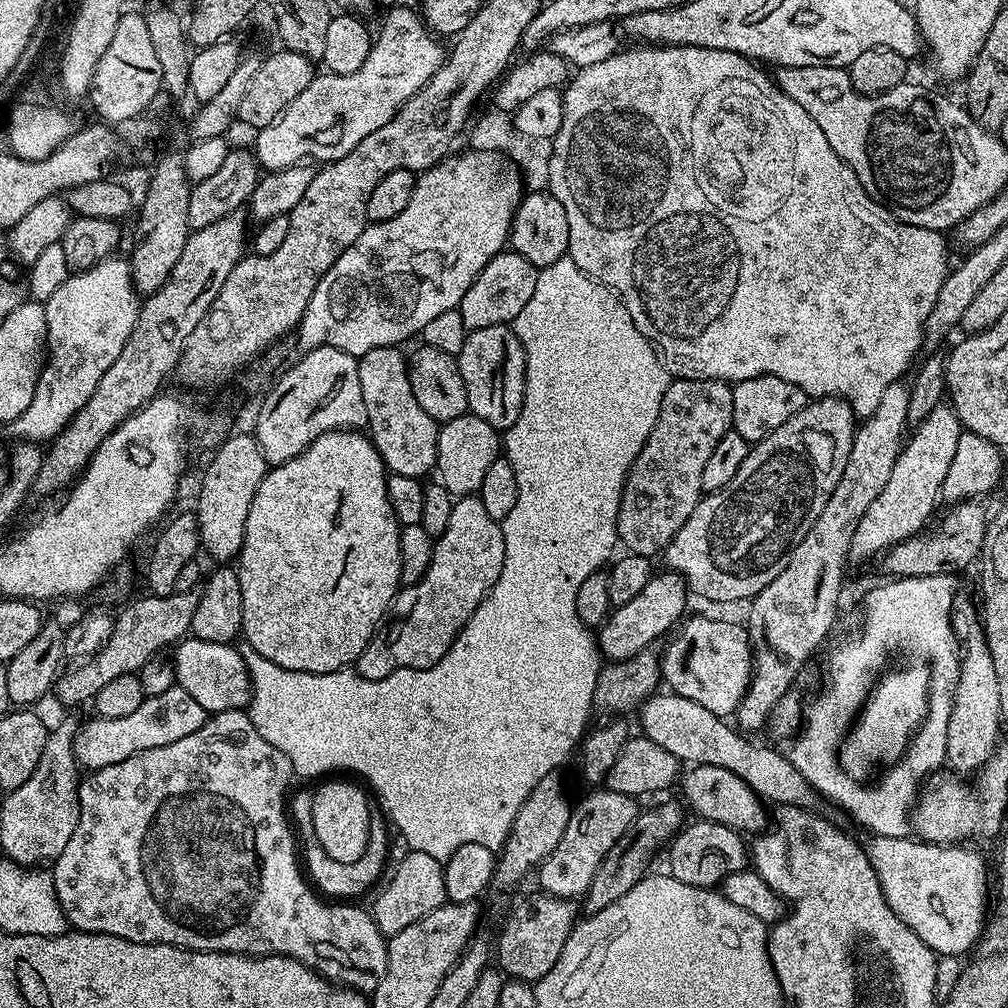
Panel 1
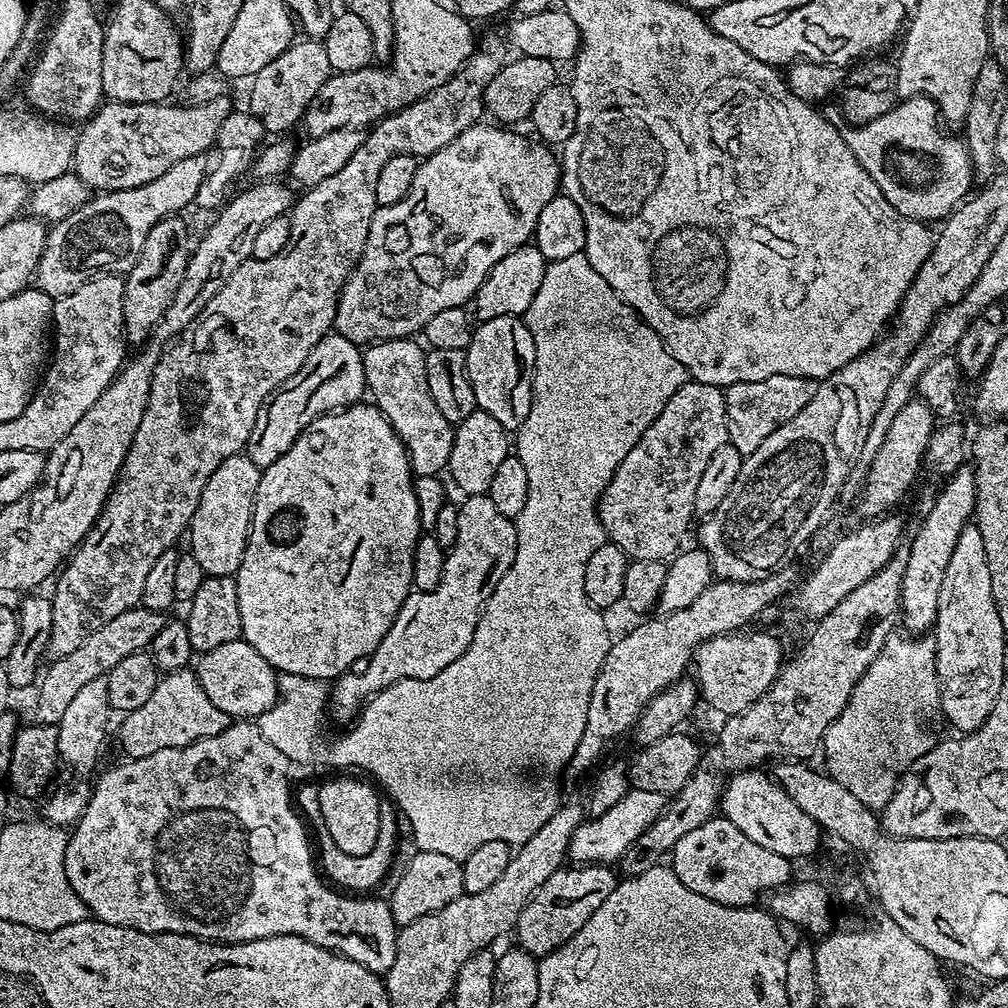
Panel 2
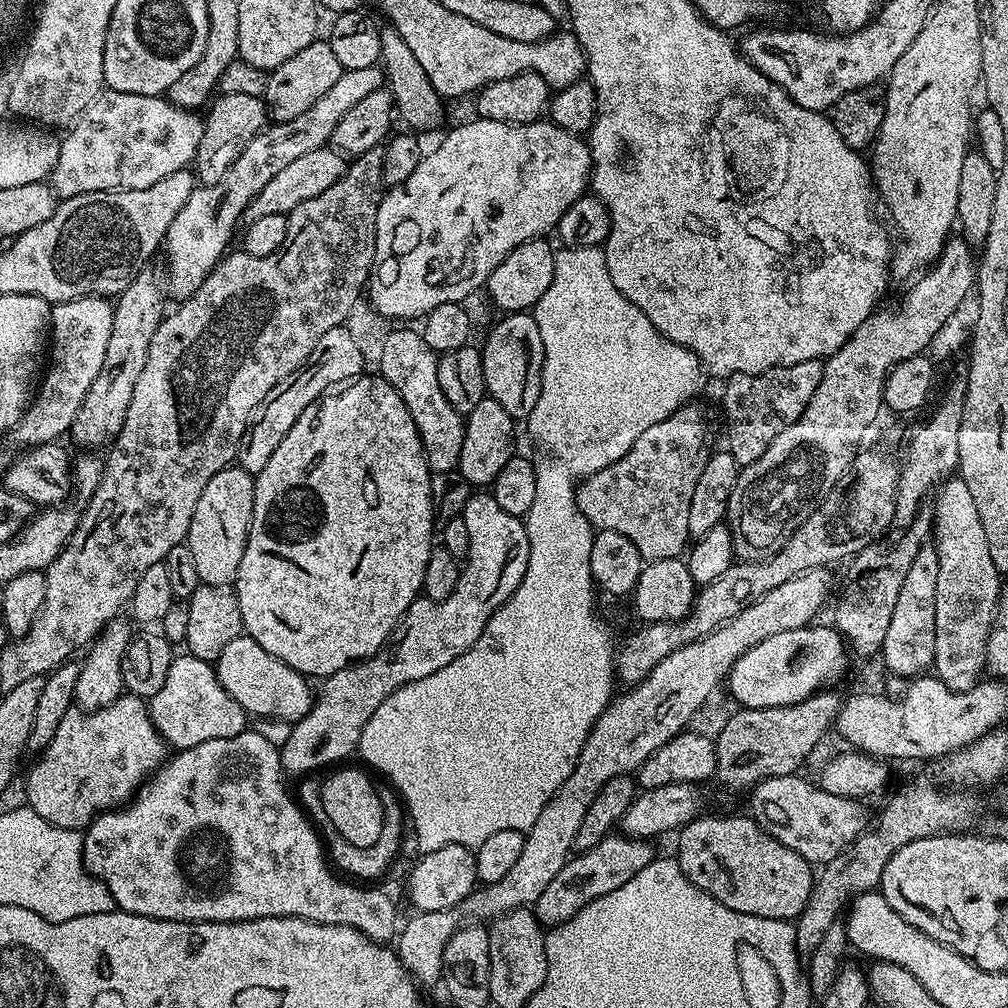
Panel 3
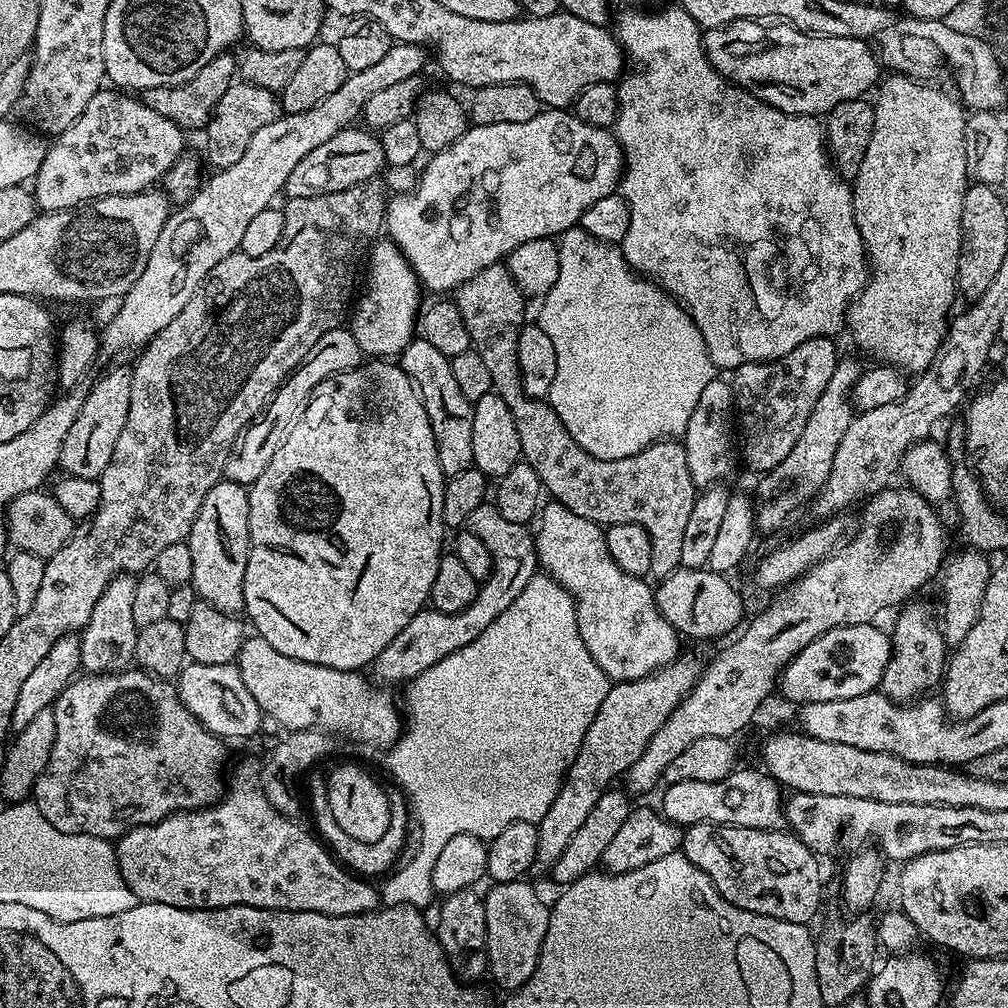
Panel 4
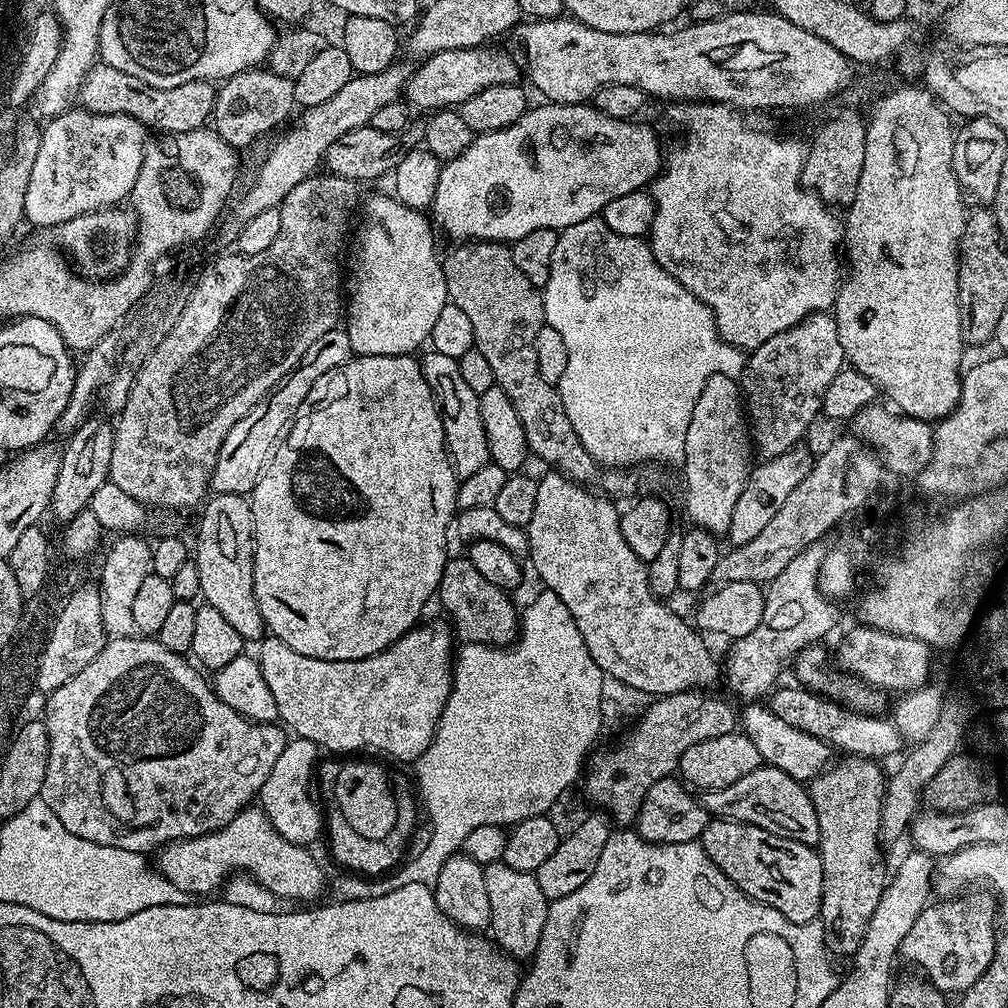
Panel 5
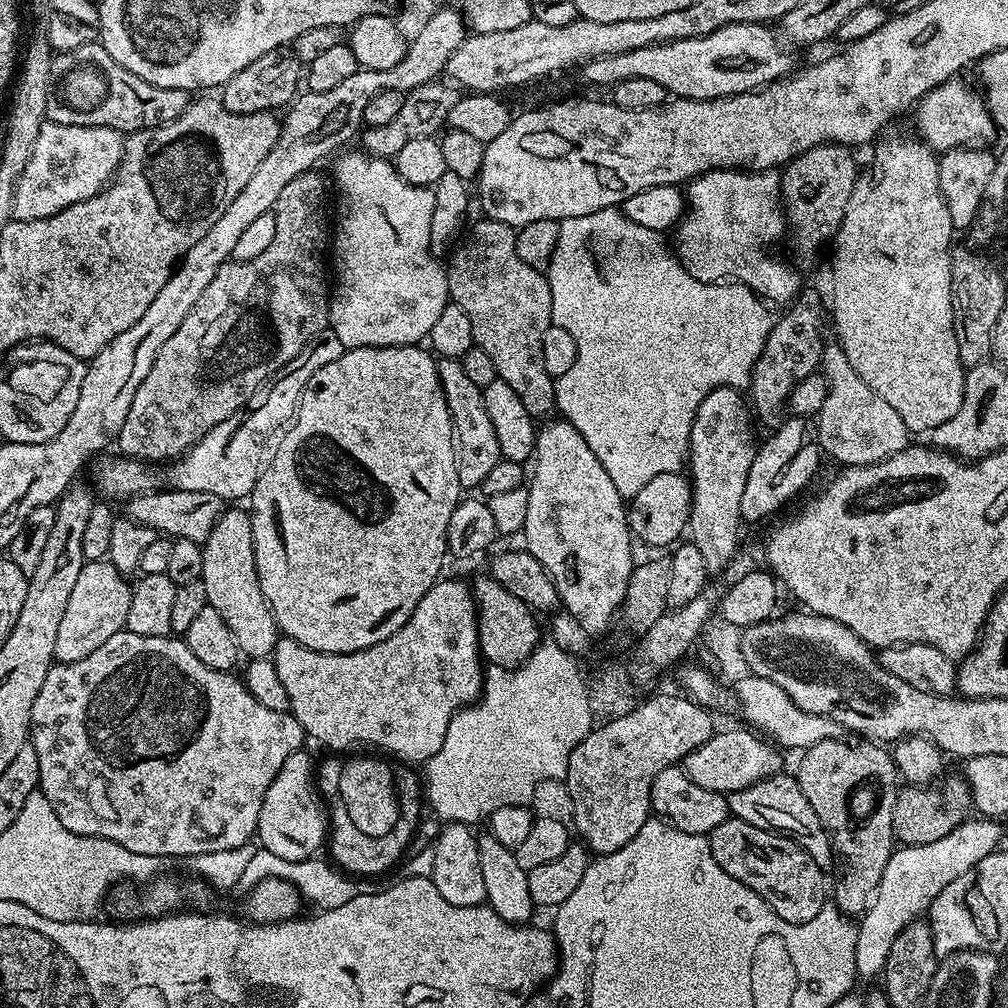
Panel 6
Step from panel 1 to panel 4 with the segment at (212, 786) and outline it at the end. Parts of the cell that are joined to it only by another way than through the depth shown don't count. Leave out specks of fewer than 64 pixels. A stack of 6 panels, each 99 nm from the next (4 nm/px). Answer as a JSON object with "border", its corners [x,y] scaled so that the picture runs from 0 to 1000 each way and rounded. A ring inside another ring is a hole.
{"border":[[[242,758],[234,766],[234,775],[229,775],[228,781],[223,785],[221,791],[214,795],[208,802],[195,804],[193,806],[174,806],[171,810],[161,812],[152,817],[137,819],[114,834],[115,854],[117,863],[129,879],[129,883],[135,888],[136,894],[144,897],[164,897],[165,899],[177,899],[178,901],[223,901],[239,897],[240,899],[252,899],[253,901],[267,901],[277,905],[314,905],[315,907],[327,907],[328,909],[350,909],[356,905],[374,904],[377,897],[376,884],[368,881],[364,872],[358,871],[338,859],[328,844],[309,824],[305,825],[300,818],[294,817],[291,811],[282,810],[264,792],[260,781],[256,762],[250,758]]]}

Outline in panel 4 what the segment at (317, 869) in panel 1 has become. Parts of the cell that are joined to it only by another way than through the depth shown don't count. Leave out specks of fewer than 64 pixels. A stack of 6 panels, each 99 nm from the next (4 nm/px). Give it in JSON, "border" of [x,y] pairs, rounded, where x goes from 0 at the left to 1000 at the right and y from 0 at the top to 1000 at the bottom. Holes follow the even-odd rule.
{"border":[[[311,765],[304,774],[304,786],[310,789],[310,810],[313,813],[313,824],[316,832],[327,842],[330,849],[346,865],[358,871],[370,871],[369,869],[380,870],[390,864],[393,853],[400,843],[401,829],[404,827],[404,815],[407,811],[407,799],[400,786],[389,784],[385,786],[387,796],[387,819],[383,827],[375,835],[355,835],[331,815],[331,807],[327,804],[327,792],[325,791],[325,775],[319,765]],[[311,769],[311,770],[310,770]],[[310,770],[310,771],[309,771]],[[307,773],[307,774],[306,774]],[[317,824],[317,825],[316,825]],[[381,865],[381,866],[380,866]]]}

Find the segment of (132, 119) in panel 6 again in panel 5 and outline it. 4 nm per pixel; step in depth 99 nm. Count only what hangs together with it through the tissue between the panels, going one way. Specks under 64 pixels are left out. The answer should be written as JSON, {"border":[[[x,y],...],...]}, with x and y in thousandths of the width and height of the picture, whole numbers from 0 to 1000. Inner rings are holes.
{"border":[[[96,62],[85,73],[77,99],[84,111],[125,113],[152,132],[181,133],[185,129],[201,127],[211,118],[215,88],[208,79],[181,81],[181,85],[172,87],[154,87],[129,73],[121,73],[121,69],[113,69],[113,65]]]}

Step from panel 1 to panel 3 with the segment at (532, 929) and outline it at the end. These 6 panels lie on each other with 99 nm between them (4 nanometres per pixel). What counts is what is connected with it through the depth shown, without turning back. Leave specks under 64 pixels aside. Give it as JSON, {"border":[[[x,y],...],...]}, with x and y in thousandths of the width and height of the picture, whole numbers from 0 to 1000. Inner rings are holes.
{"border":[[[604,827],[596,837],[589,839],[584,845],[568,848],[554,863],[554,868],[546,874],[546,879],[538,883],[530,898],[532,910],[537,918],[551,919],[560,917],[573,903],[577,903],[585,895],[597,891],[597,887],[605,887],[605,883],[613,883],[613,879],[621,879],[633,863],[645,859],[649,845],[642,832],[626,827]]]}

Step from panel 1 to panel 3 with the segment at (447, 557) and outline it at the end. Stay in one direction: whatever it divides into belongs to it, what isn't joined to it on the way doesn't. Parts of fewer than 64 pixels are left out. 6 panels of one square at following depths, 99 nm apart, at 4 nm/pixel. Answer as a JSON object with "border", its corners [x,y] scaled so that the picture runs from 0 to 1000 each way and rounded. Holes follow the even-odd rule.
{"border":[[[473,487],[462,498],[459,506],[460,521],[464,531],[464,551],[456,563],[456,571],[452,575],[452,583],[440,595],[415,593],[406,601],[404,609],[394,619],[384,639],[376,643],[364,655],[347,659],[335,665],[330,671],[320,672],[318,683],[313,691],[310,703],[298,714],[293,715],[286,723],[284,736],[277,739],[278,755],[283,767],[294,769],[310,768],[313,762],[320,758],[332,759],[341,756],[345,749],[352,747],[357,741],[359,724],[363,716],[367,716],[367,708],[391,688],[399,681],[407,677],[415,677],[415,673],[423,673],[423,669],[431,669],[431,665],[438,665],[438,661],[446,661],[450,653],[462,649],[470,637],[482,625],[482,617],[496,602],[503,597],[506,589],[514,585],[518,573],[522,569],[522,562],[526,558],[526,538],[524,537],[524,521],[517,513],[502,510],[494,498],[490,498],[487,487]]]}

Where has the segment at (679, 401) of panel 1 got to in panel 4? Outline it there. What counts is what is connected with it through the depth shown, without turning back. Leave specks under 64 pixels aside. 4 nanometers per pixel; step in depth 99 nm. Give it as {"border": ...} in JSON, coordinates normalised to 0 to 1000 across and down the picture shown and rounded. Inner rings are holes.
{"border":[[[499,261],[482,264],[474,272],[470,272],[470,276],[451,287],[450,300],[454,308],[458,308],[462,327],[466,327],[468,345],[478,355],[482,367],[486,367],[489,386],[496,392],[498,399],[506,403],[506,411],[510,411],[510,423],[514,423],[519,459],[530,462],[534,474],[540,479],[541,489],[549,497],[569,506],[569,510],[584,513],[596,522],[636,520],[645,534],[646,570],[658,573],[670,567],[677,558],[677,533],[681,527],[681,517],[685,514],[685,506],[688,506],[688,498],[692,491],[692,481],[688,474],[685,474],[685,462],[681,460],[678,439],[671,435],[652,435],[645,442],[641,442],[641,446],[625,454],[594,456],[592,452],[586,452],[584,448],[577,446],[577,442],[573,442],[573,438],[569,438],[569,435],[565,435],[565,427],[558,423],[558,415],[554,415],[543,396],[531,397],[529,393],[520,390],[514,363],[514,335],[522,320],[522,295],[504,271],[503,265]]]}

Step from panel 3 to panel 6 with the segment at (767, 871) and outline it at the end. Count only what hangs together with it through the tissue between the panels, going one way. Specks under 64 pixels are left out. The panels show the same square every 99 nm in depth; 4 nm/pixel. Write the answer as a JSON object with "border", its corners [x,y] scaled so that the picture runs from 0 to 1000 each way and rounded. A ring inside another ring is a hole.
{"border":[[[723,812],[716,815],[716,819],[702,826],[701,831],[708,855],[712,855],[724,871],[732,871],[732,875],[748,883],[748,887],[755,889],[780,915],[799,917],[819,900],[818,862],[812,860],[808,851],[804,851],[800,843],[793,841],[782,830],[759,820],[744,819],[744,815]]]}

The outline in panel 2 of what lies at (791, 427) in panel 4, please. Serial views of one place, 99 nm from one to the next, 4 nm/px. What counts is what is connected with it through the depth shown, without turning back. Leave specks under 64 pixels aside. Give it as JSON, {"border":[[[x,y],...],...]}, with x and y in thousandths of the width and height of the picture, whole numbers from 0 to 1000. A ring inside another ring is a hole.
{"border":[[[768,371],[768,375],[756,375],[756,379],[732,379],[720,386],[718,398],[722,412],[722,439],[728,441],[735,452],[748,450],[772,423],[784,419],[804,395],[808,395],[811,378],[788,371]]]}

